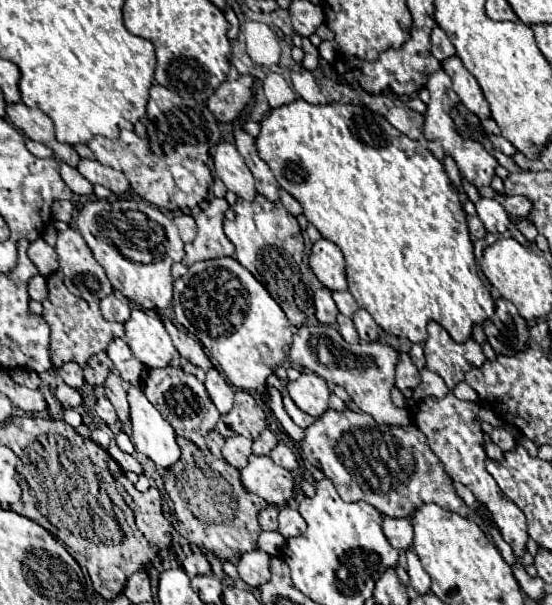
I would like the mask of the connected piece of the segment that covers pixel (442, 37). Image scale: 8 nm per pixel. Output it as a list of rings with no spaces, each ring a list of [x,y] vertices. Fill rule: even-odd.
[[[435,26],[433,32],[431,32],[431,54],[433,54],[439,62],[443,62],[443,60],[455,56],[453,44],[449,42],[447,34],[445,34],[439,26]]]

